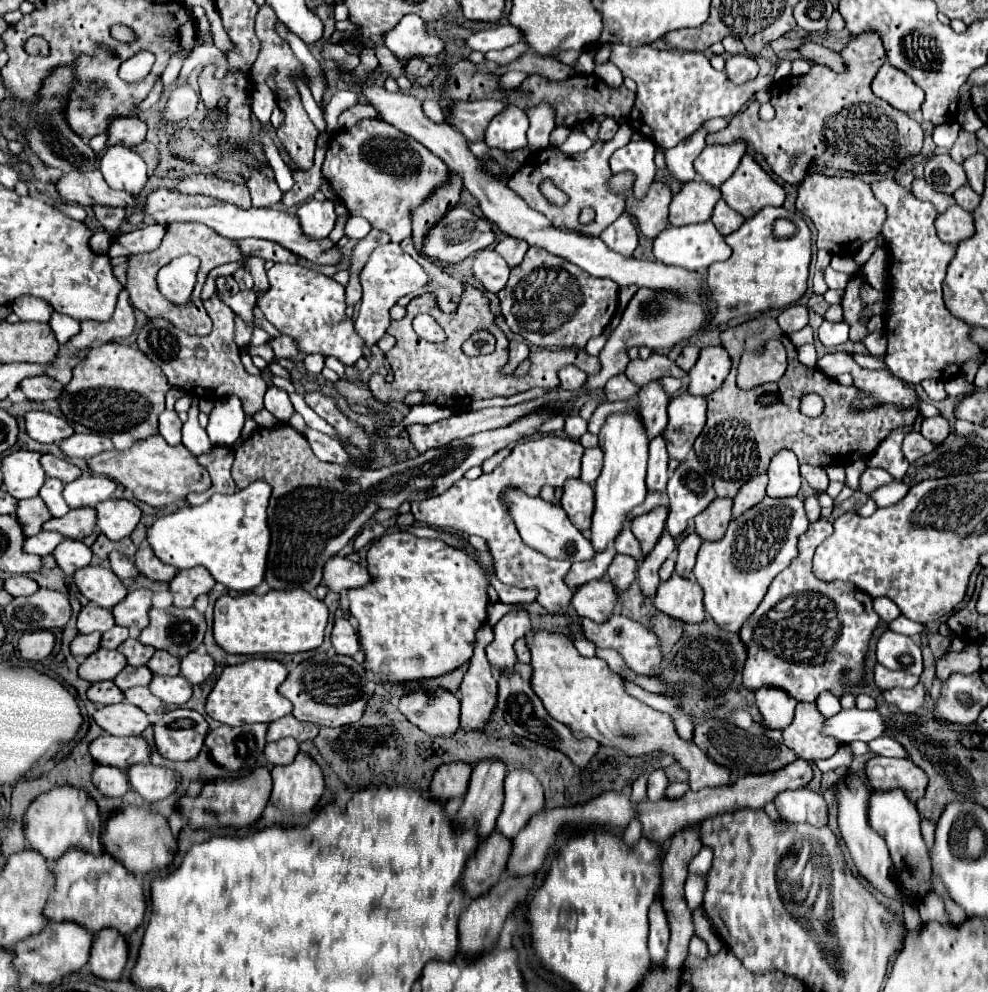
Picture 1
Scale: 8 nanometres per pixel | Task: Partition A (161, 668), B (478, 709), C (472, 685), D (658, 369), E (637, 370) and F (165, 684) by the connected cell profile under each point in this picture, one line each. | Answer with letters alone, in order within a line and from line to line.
A
B C
D E
F

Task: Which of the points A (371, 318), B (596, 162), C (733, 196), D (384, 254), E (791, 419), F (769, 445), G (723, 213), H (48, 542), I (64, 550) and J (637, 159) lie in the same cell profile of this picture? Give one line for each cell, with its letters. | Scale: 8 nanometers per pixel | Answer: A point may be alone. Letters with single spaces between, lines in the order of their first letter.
A D
B
C
E F
G
H
I
J

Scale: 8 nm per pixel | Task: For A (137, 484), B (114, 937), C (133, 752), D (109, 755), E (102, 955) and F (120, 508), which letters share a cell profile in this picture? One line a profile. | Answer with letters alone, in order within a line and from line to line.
A
B E
C D
F

